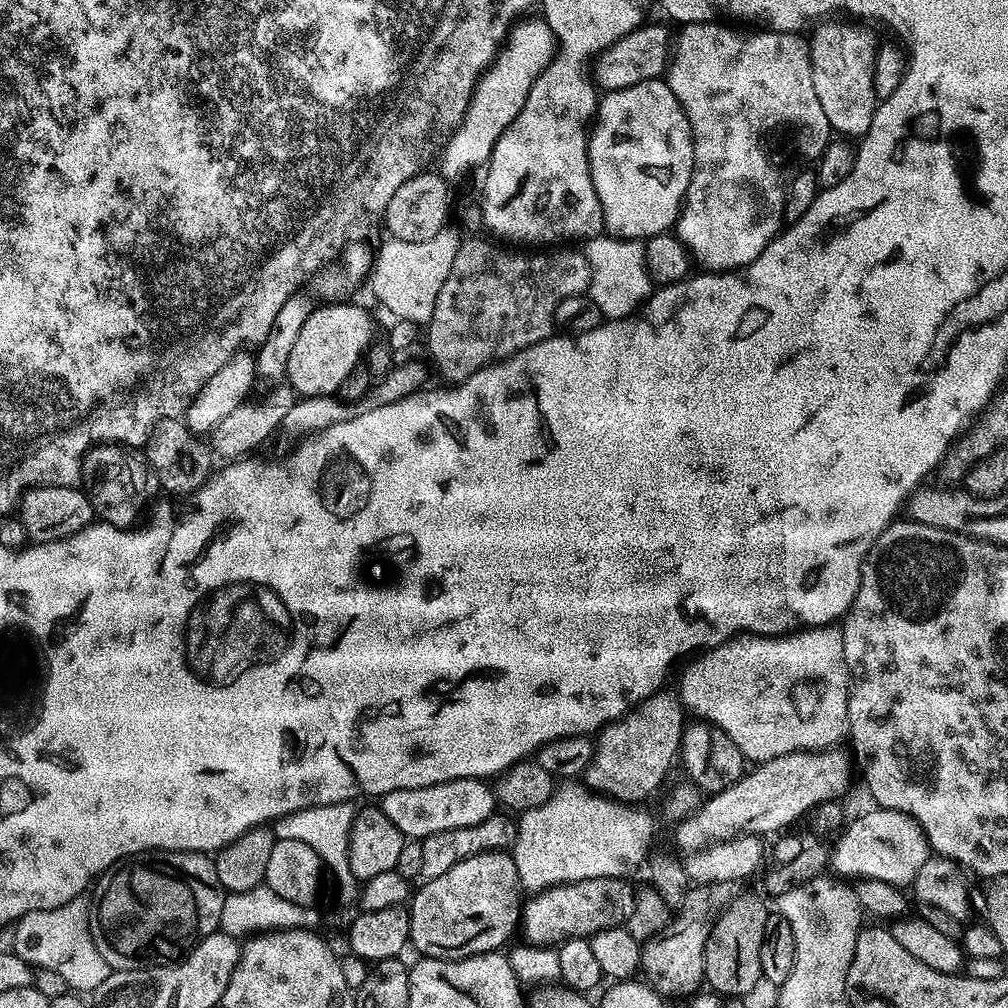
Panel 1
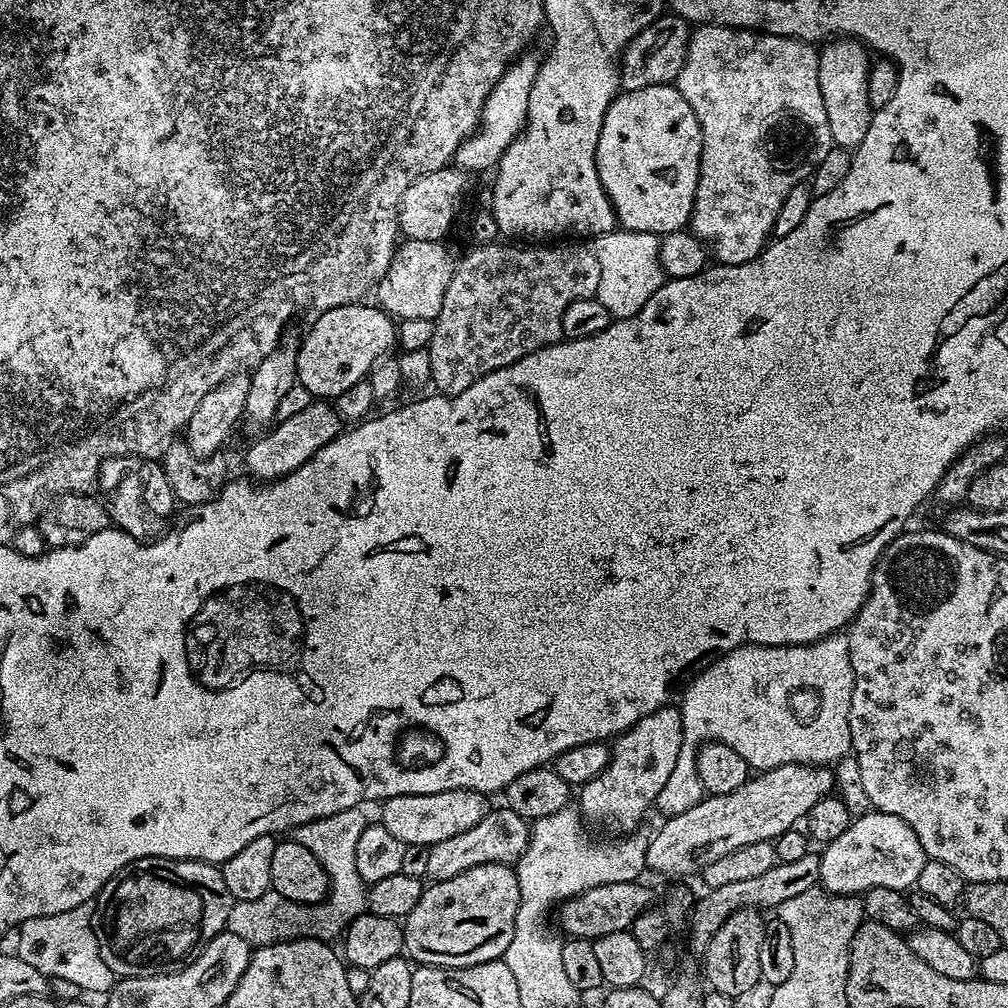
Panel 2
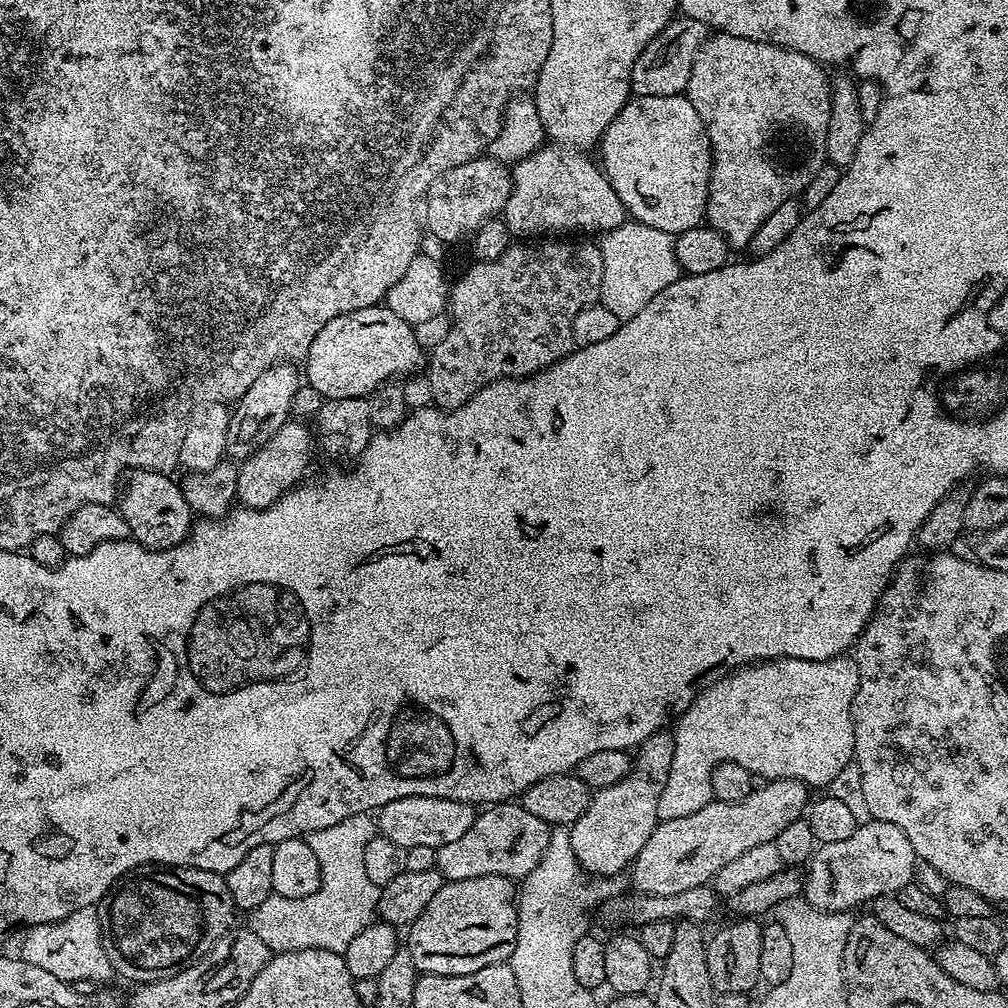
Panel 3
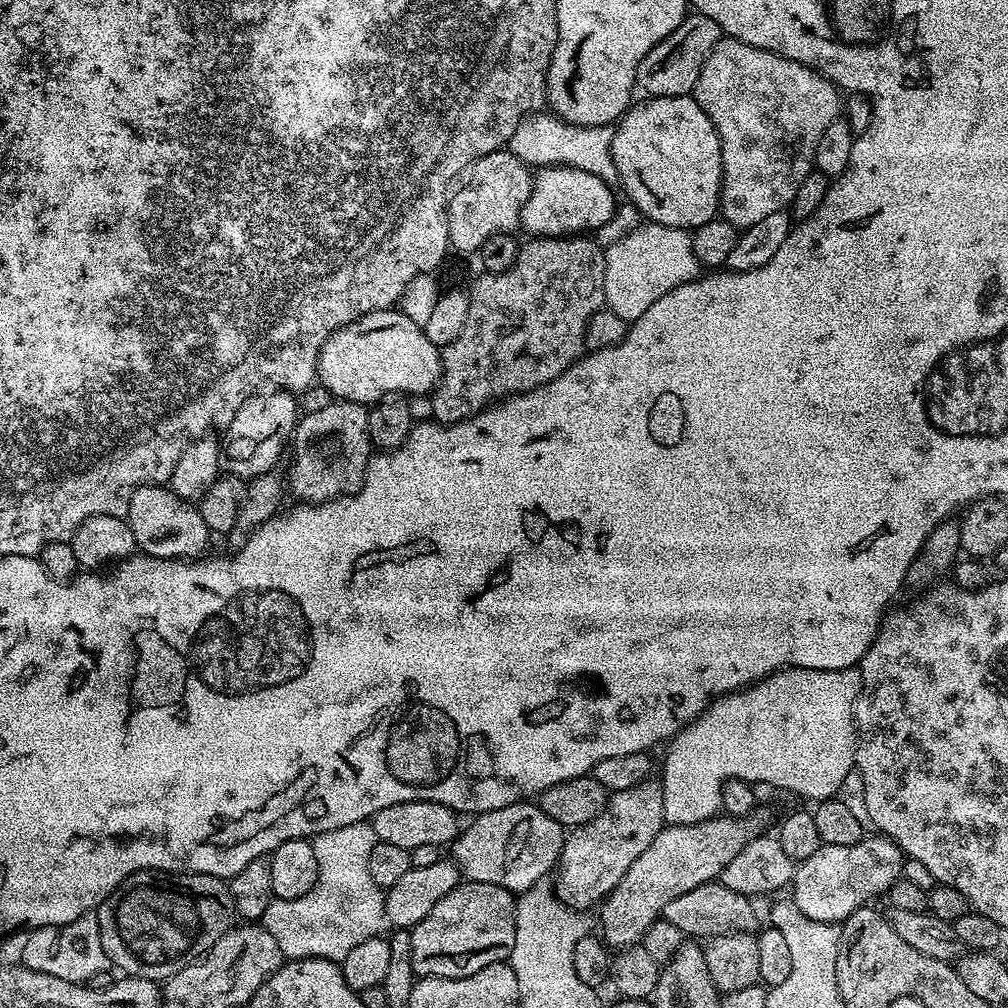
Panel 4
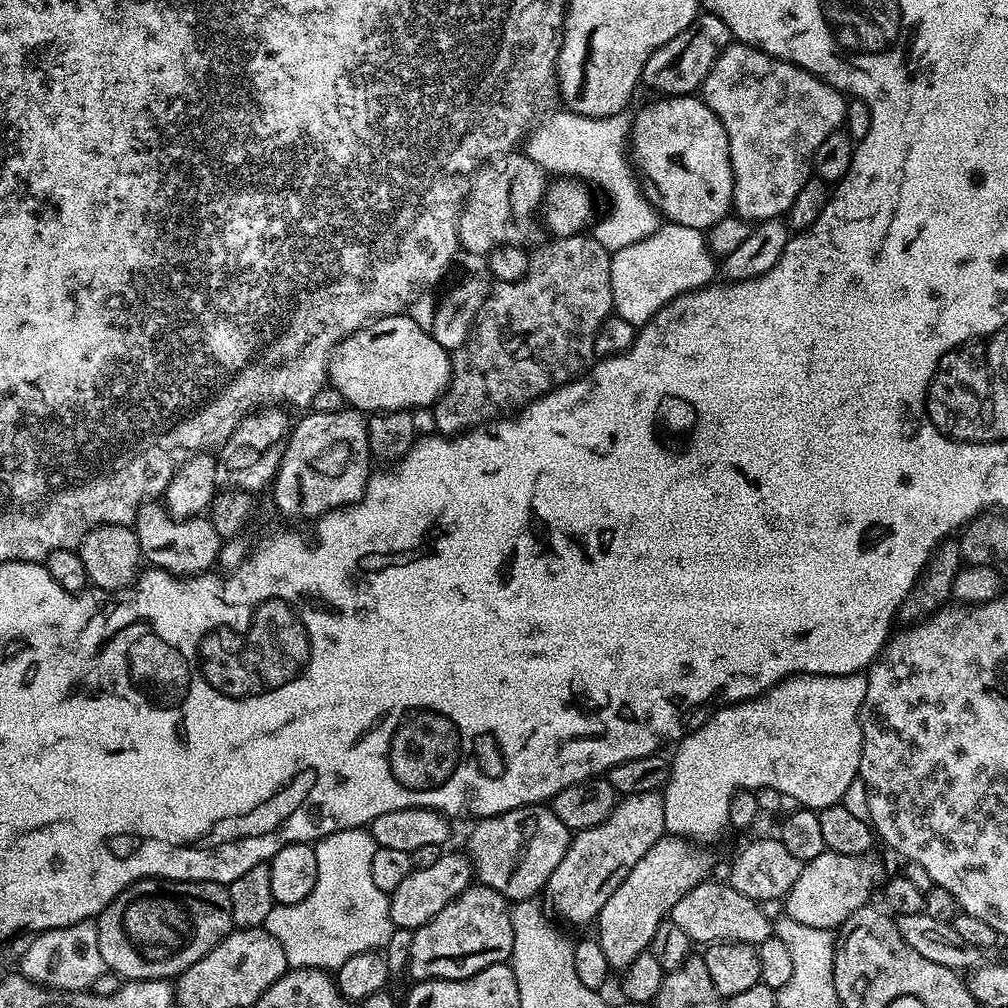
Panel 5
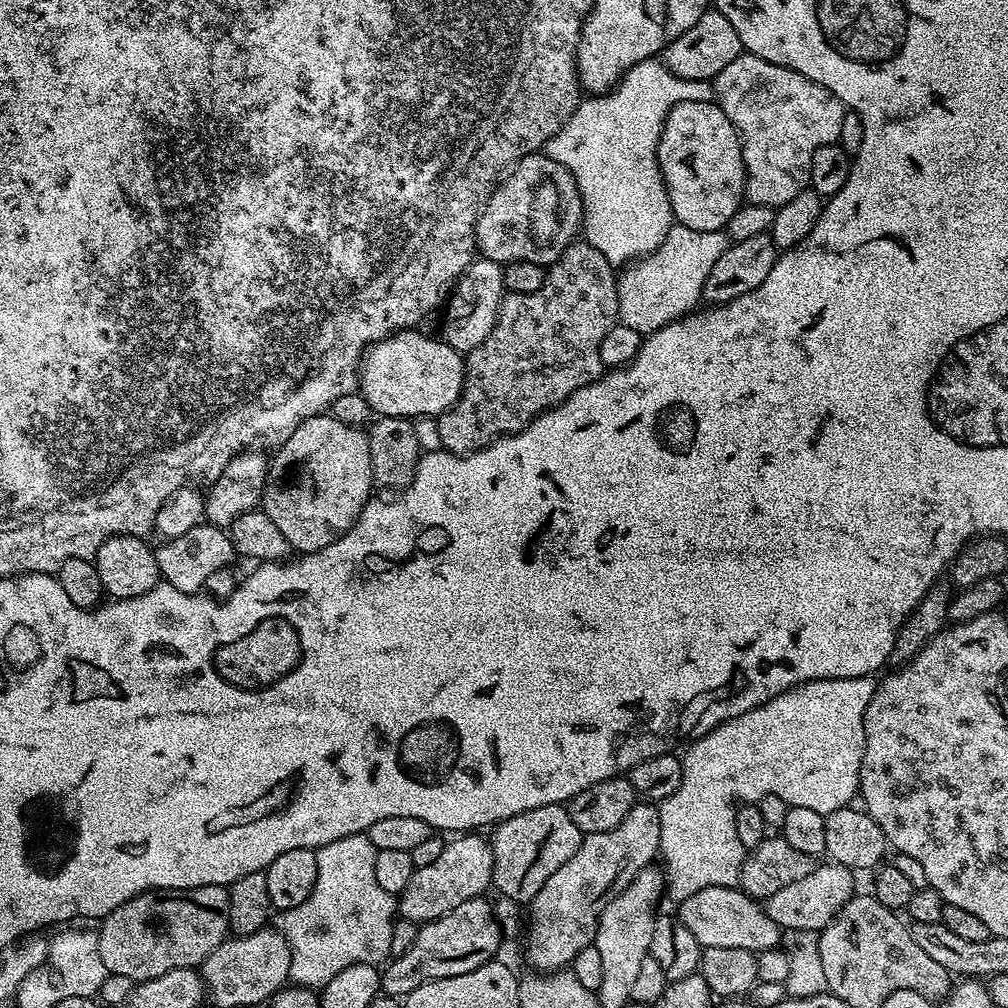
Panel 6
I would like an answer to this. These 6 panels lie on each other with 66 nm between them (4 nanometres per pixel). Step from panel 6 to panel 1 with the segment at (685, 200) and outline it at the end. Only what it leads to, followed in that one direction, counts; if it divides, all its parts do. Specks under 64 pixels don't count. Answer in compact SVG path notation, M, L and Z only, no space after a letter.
M657 78L655 80L647 80L646 82L638 82L634 86L626 86L622 90L604 92L599 97L594 123L591 125L588 134L588 161L590 162L590 174L594 182L594 190L598 194L600 205L602 206L604 226L611 235L621 240L638 240L643 242L650 236L665 235L675 225L676 218L679 216L684 202L684 196L688 193L690 178L694 170L694 142L692 141L692 131L690 130L688 115L682 110L678 98L674 98L674 90L670 90L667 79Z

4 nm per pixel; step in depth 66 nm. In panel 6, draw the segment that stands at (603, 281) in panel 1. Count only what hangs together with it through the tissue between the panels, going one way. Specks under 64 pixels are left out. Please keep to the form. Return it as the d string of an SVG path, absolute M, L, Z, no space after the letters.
M692 230L692 260L684 260L684 256L688 256L688 244L680 244L680 252L672 252L676 244L668 244L668 248L658 248L655 252L629 263L619 273L616 282L619 323L630 326L630 330L647 334L674 322L679 316L687 316L701 303L703 287L710 278L710 270L729 245L729 237L723 231Z

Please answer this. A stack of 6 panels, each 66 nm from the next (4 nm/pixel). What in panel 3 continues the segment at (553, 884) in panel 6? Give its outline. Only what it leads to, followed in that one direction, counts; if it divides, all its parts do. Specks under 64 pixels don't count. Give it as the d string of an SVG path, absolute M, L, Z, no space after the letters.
M661 730L646 738L646 742L635 749L632 768L626 778L593 791L586 814L582 814L582 818L578 818L568 832L570 846L585 873L612 876L623 868L625 871L636 859L642 846L646 846L660 820L658 798L662 798L662 790L666 790L670 762L674 762L674 738L671 731Z

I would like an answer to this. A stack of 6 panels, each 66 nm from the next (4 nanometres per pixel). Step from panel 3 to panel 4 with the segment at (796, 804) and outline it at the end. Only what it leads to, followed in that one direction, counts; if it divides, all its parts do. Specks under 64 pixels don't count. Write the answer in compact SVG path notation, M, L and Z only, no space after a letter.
M721 814L703 820L701 824L669 824L664 827L658 838L654 838L654 842L650 842L650 846L646 846L642 855L630 865L630 870L622 874L622 882L618 882L618 886L614 886L614 890L599 905L598 924L604 927L602 939L609 949L623 950L639 945L646 930L650 930L654 921L661 919L664 907L672 899L678 898L678 894L686 894L686 890L694 890L694 886L713 883L722 869L734 859L734 854L738 854L738 850L742 850L742 846L746 846L758 834L754 821L752 818Z

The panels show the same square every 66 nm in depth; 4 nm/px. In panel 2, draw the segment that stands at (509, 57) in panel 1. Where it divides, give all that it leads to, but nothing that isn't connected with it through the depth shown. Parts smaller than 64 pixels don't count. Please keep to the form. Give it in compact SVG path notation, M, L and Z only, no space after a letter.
M528 55L517 56L502 74L502 78L498 78L482 106L479 129L458 146L454 164L465 173L473 174L472 172L484 172L487 168L488 171L495 169L510 142L514 142L514 138L519 136L524 128L528 117L530 86L534 86L534 78L542 63L541 57Z

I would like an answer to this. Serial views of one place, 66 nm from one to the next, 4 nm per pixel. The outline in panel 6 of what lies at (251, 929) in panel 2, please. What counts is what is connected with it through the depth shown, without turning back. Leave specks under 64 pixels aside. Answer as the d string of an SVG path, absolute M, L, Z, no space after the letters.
M367 835L338 838L338 842L315 849L315 853L318 878L310 898L302 906L280 912L274 920L276 931L284 935L290 946L289 981L310 989L322 986L346 966L387 961L392 925L398 919L397 897L386 894L374 878L377 850Z

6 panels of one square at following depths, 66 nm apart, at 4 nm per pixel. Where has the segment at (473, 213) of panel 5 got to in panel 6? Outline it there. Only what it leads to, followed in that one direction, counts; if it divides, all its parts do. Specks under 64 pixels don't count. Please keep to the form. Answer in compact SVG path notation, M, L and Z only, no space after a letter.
M529 154L516 161L488 195L476 220L476 246L481 257L503 266L516 262L547 266L581 235L583 222L583 199L570 170L547 154Z

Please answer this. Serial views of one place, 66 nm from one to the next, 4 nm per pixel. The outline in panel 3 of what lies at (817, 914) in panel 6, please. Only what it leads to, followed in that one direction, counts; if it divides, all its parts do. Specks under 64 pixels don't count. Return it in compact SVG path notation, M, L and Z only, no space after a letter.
M869 819L868 824L861 823L845 838L843 842L821 844L812 853L811 860L806 865L804 877L803 899L823 912L852 912L859 904L867 905L879 896L898 894L906 885L913 883L918 857L914 846L910 846L910 838L898 830L898 826L890 826L890 822Z

